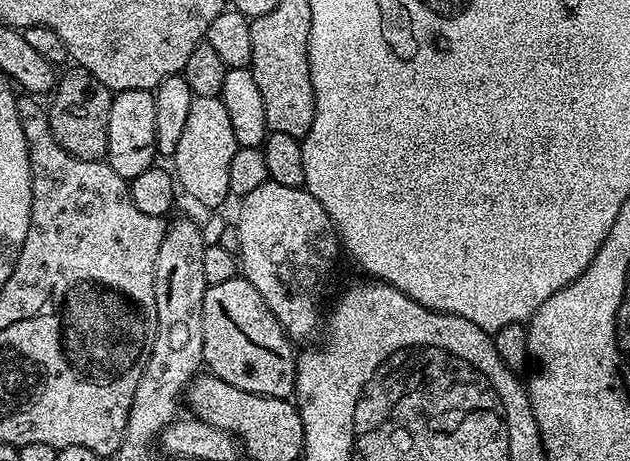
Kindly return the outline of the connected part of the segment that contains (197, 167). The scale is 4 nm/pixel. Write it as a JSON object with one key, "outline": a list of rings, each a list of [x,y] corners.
{"outline":[[[193,97],[174,158],[174,177],[179,188],[183,192],[185,189],[200,205],[220,205],[229,200],[230,159],[234,159],[237,148],[230,115],[226,115],[226,107],[220,98]]]}

